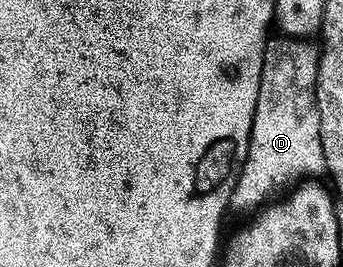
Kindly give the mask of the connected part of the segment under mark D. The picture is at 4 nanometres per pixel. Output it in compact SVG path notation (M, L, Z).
M276 35L264 46L258 103L254 107L246 159L236 176L236 186L228 200L229 210L233 214L255 214L289 187L305 179L319 178L316 176L325 172L320 116L316 102L316 76L320 54L317 46L312 46L312 43L308 39Z

